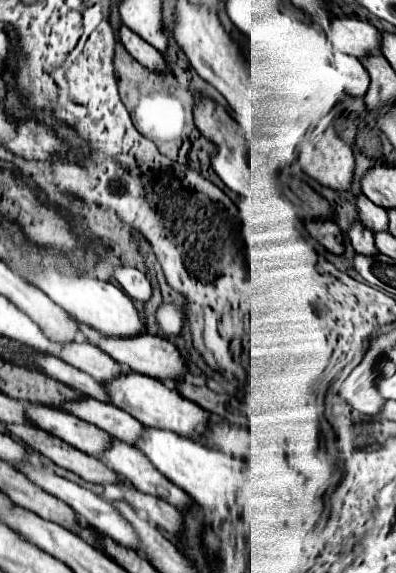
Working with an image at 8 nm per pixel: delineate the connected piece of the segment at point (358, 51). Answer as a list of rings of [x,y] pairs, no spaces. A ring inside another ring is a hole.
[[[335,17],[327,27],[329,43],[353,57],[365,57],[379,51],[379,31],[355,17]]]

